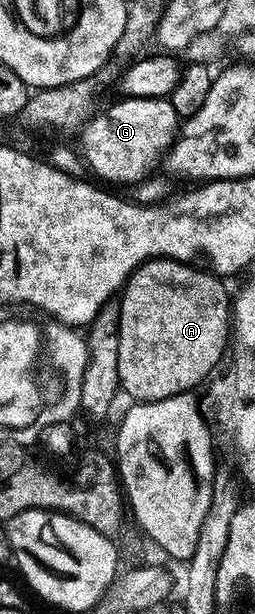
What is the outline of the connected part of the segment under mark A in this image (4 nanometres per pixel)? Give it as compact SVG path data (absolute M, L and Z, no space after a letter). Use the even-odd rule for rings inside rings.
M149 259L143 263L124 284L119 292L118 310L119 310L119 337L118 337L118 377L120 378L119 390L125 395L129 395L129 400L137 403L153 403L154 401L162 401L166 397L174 397L175 395L187 395L195 392L196 386L207 380L213 374L212 370L220 363L220 358L225 358L226 352L230 347L230 320L232 318L232 308L230 306L230 291L224 288L224 283L216 275L211 275L208 271L199 271L193 264L188 261L178 259Z

